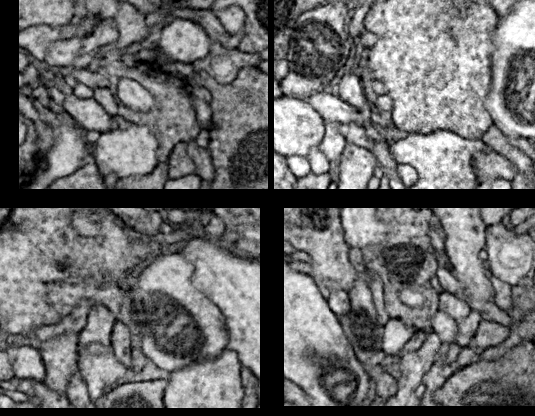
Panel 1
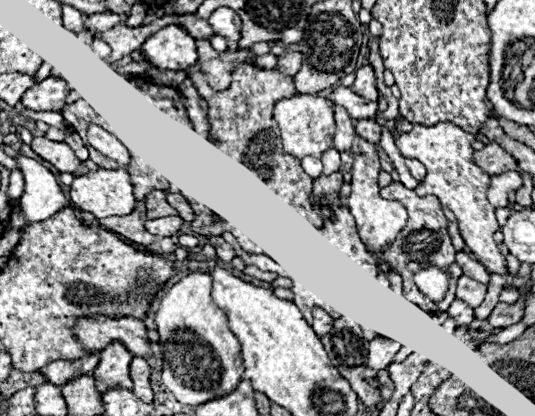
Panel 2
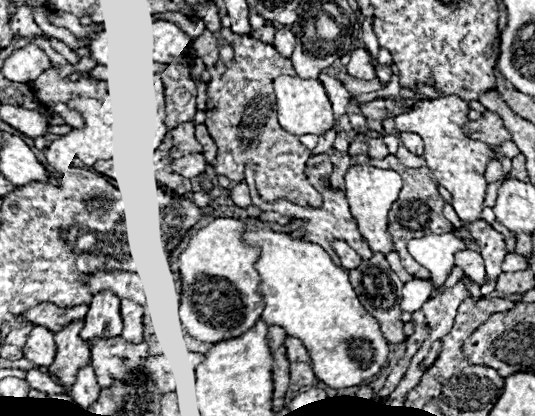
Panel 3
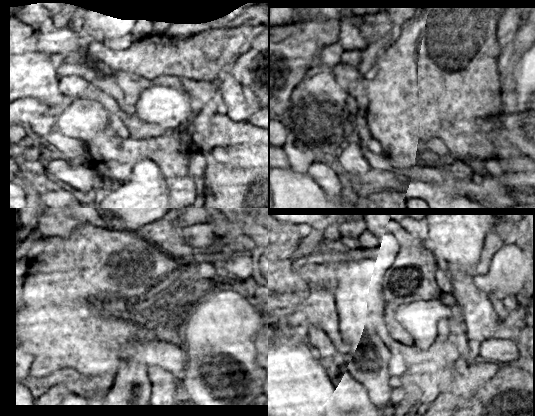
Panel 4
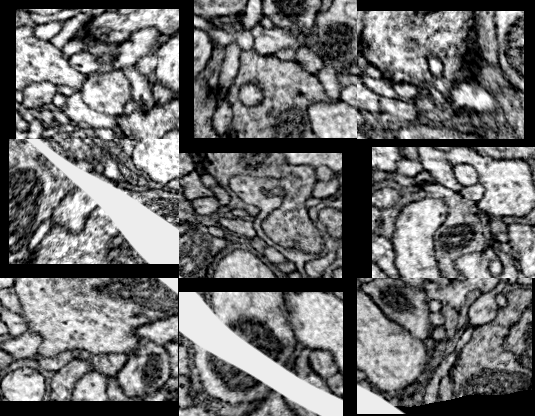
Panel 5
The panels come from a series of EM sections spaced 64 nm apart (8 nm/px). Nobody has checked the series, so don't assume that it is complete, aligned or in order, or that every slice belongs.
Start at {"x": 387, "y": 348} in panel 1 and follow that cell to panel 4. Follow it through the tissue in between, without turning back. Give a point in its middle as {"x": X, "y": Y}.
{"x": 398, "y": 364}

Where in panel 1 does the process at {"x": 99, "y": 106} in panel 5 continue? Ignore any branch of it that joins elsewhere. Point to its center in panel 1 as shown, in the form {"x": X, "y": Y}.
{"x": 62, "y": 53}

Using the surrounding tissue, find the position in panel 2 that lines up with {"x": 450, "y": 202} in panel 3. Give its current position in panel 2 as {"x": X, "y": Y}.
{"x": 459, "y": 229}

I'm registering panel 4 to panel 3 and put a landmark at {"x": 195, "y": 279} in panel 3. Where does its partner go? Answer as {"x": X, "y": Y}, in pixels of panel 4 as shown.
{"x": 195, "y": 350}

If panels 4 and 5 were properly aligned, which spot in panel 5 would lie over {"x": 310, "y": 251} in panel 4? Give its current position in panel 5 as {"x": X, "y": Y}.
{"x": 328, "y": 195}

